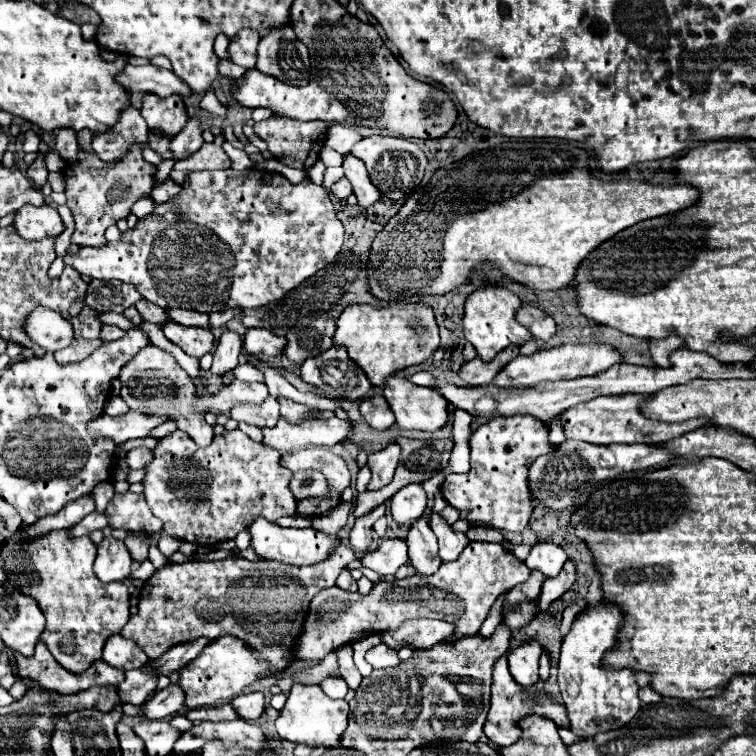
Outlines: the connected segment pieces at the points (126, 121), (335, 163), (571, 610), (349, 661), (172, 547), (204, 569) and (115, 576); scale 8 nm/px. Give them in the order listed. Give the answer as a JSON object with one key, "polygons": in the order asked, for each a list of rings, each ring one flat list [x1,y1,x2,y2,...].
{"polygons":[[[129,104,121,110,117,124,109,128,109,132,99,132,97,136,93,136,91,146,97,152,97,156,101,156,101,160,115,162,123,158,123,154,129,150,133,142,143,144,147,140,147,134,149,128,145,120,139,116,139,110]],[[326,145,323,146,319,158,326,167,338,167,341,166,343,162,342,155]],[[571,602,571,604,567,604,567,608,563,610,563,620,561,620,561,634,563,636,569,632,575,616,581,612,583,606,585,606,585,602]],[[345,646,341,650,337,650,337,656,339,656,339,672,341,672,341,678,347,682,349,688,357,688,359,682,361,682,361,674,357,670,357,666,353,664,353,650,351,646]],[[161,532,161,538,159,538,159,550,161,550,165,556,171,556,173,552,177,552,179,544,181,544,179,540,173,540,173,538,169,538,167,534]],[[341,542,325,564,305,568,271,560,249,562,233,556,217,562,165,564,143,584,139,592,139,612,129,618,121,636,133,638,149,658,157,658,179,642,199,636,215,640,223,634,235,634,243,638,257,656,271,662,273,674,281,674,289,666,293,640,299,636,311,598,321,588,333,586,339,572,351,560,355,560,355,552]],[[107,538,97,546,95,574,101,582,125,580,131,572,131,554,127,546,117,538]]]}

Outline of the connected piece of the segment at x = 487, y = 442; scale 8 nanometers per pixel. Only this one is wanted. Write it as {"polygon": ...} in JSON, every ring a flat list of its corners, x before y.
{"polygon":[[533,416,491,418,469,438,471,470,467,474,449,474,441,484,443,498,461,510,461,518,473,524,483,522,499,530,521,532,533,510,527,490,527,468,537,456,553,450,547,432,547,426]]}

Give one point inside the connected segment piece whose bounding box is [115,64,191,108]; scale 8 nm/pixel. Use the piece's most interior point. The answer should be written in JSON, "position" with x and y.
{"position":[136,80]}

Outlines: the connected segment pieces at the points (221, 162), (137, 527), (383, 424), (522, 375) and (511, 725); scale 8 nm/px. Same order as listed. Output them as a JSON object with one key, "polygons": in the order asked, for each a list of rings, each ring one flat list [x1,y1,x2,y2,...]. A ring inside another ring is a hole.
{"polygons":[[[203,144,193,156,185,156,185,160,175,162,175,170,223,170,229,168,231,160,221,146]],[[115,494,107,504,107,516,111,528,123,528,137,534,161,532,161,520,145,504,143,494]],[[381,394,361,398,359,400,359,412,365,418,365,422,377,430,385,430,395,422,395,416,389,408,389,404,383,400]],[[563,344,549,350,539,350,531,356,517,356,513,358,495,378,493,384,499,388,527,388,539,382,553,382,553,380,571,380,579,376,591,376,597,372,607,370,611,364,621,362,621,354,607,346,607,344],[515,380,531,380,531,382,515,382]],[[501,656,493,666,491,706,489,706,489,716,487,716,487,722,485,722,485,736,489,738,489,742,493,746,499,746,499,748,515,744,519,740,519,736,521,736,521,728,519,728,521,718,531,716,531,714,547,716,551,720,557,720,559,726,569,726,569,718,567,718,567,712,565,712,565,706,561,706,555,700,551,700,549,692,545,692,541,686,537,686,537,688,521,688,521,686,517,686,513,676,509,676,507,658]]]}

